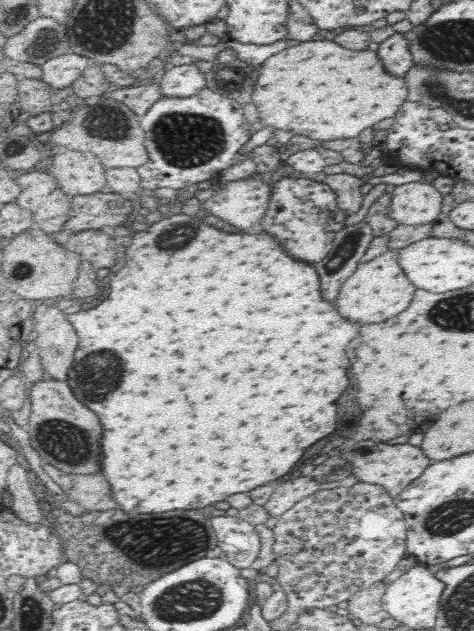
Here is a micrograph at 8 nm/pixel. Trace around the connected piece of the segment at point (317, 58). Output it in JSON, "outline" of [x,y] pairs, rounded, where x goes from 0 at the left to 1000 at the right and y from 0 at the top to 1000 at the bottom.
{"outline":[[[637,67],[629,73],[603,76],[561,98],[544,111],[544,124],[532,146],[532,162],[549,174],[549,187],[561,200],[582,206],[616,206],[620,212],[650,216],[658,222],[713,222],[747,219],[764,206],[797,197],[810,187],[827,187],[859,158],[861,138],[854,125],[831,124],[810,114],[793,82],[743,82],[705,67]]]}

